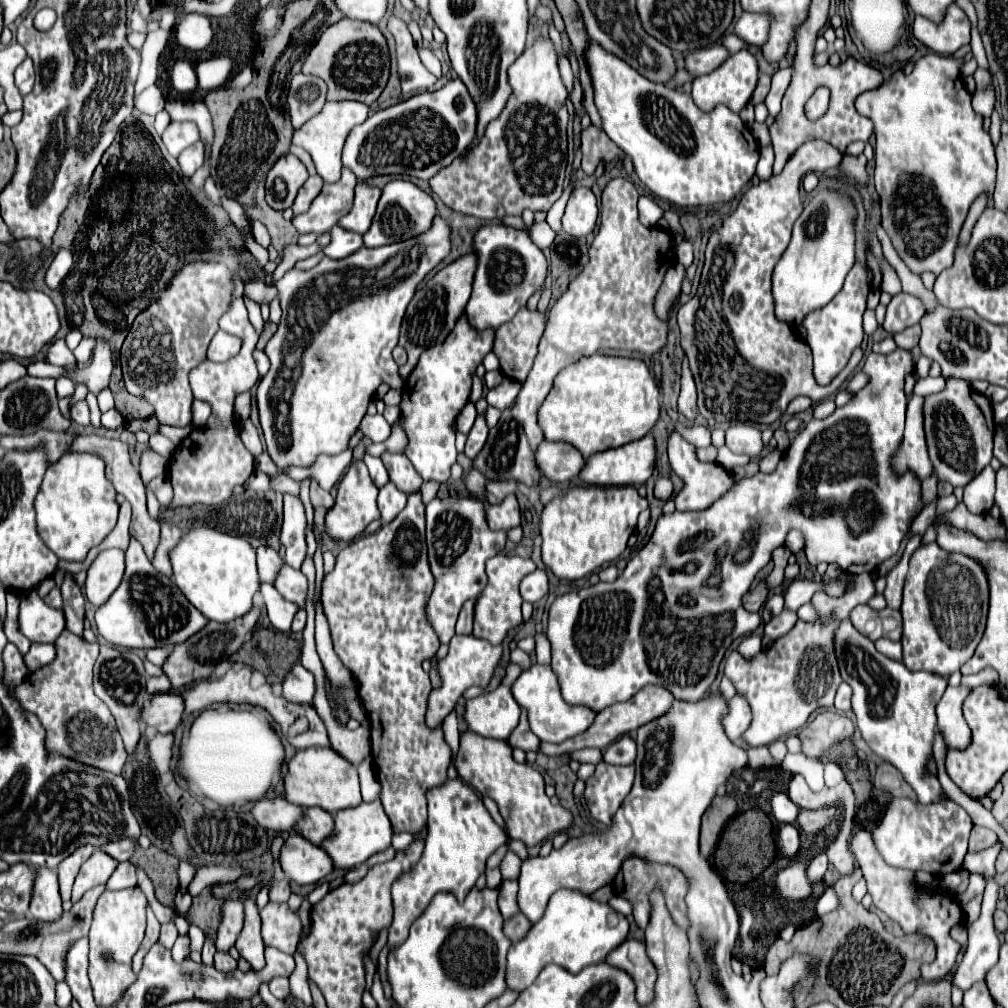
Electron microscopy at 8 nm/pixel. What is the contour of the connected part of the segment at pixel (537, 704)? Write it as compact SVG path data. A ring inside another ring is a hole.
M534 662L528 670L524 670L520 674L520 678L514 682L514 700L520 704L520 708L526 708L530 730L544 742L558 744L558 742L578 736L594 722L594 716L596 716L586 706L566 704L564 698L560 696L560 686L558 686L556 674L552 672L550 666L542 666L538 662Z

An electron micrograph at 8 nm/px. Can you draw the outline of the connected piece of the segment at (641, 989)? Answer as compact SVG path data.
M628 938L624 944L614 948L606 962L612 962L612 966L628 972L636 984L636 1000L644 1006L652 1002L654 998L654 982L656 982L656 968L650 962L644 944Z

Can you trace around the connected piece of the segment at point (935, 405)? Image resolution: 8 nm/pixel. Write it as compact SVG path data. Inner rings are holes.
M948 380L946 390L926 396L926 404L924 404L924 428L926 428L926 442L928 442L928 452L930 452L930 460L934 464L934 476L930 476L922 482L921 497L922 504L928 506L934 498L936 498L937 485L940 480L950 482L954 488L958 486L966 486L974 476L978 476L984 466L990 464L992 460L992 438L994 438L994 422L992 418L984 418L978 402L976 402L976 392L964 382L964 380Z

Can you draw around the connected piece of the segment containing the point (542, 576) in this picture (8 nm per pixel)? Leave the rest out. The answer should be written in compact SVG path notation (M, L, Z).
M534 570L530 572L522 584L520 584L520 594L526 602L538 602L542 596L546 596L548 592L548 576L546 570Z

